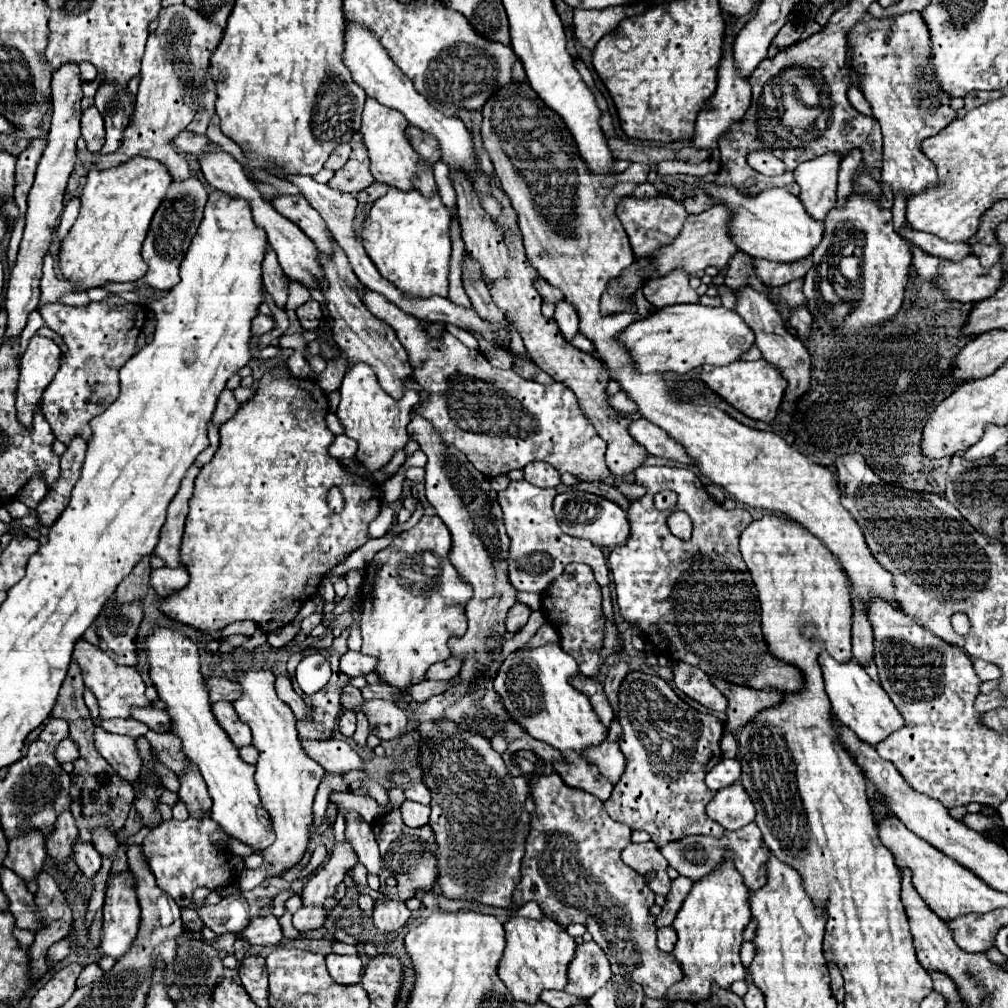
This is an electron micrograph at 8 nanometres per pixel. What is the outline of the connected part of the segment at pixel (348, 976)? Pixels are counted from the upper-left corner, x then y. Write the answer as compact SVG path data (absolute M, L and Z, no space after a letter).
M329 953L327 957L327 969L335 983L341 985L353 985L361 981L361 959L357 955L335 955Z

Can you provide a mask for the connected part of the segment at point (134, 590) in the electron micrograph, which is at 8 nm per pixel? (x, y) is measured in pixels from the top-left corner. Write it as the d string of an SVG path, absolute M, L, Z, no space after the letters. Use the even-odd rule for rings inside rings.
M149 557L141 559L133 571L129 573L129 577L125 577L119 587L117 587L117 593L115 593L115 599L117 603L123 603L123 601L141 601L145 595L147 595L147 589L149 589L149 573L151 573L151 567L149 567Z

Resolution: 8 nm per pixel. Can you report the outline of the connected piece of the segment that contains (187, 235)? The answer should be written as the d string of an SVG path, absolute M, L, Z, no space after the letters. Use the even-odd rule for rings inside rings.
M189 177L187 181L173 181L165 201L157 209L147 239L143 243L143 259L149 265L147 275L143 281L157 289L157 291L169 291L179 283L179 265L187 253L189 241L195 235L201 219L203 219L203 209L207 203L207 189L197 177Z

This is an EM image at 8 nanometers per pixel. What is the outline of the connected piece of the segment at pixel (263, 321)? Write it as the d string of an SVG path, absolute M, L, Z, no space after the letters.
M259 313L259 315L253 319L253 327L251 327L253 337L261 337L261 335L273 331L273 329L275 329L275 321L273 321L271 315L263 315L263 313Z

